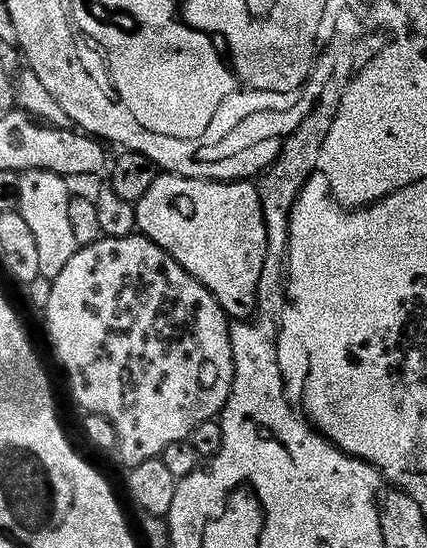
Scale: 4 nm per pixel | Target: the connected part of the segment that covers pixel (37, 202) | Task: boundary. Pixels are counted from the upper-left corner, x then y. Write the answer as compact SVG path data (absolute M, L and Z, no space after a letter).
M27 170L19 180L18 210L36 239L40 255L40 272L47 280L60 276L68 260L72 260L72 256L80 249L68 217L68 204L72 197L69 185L71 186L71 183L65 177L50 170Z

